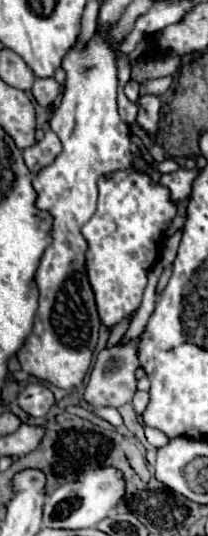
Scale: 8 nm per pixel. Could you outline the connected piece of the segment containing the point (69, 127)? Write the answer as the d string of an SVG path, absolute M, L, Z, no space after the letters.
M97 33L93 41L87 45L85 51L67 53L63 57L63 71L65 71L65 83L63 83L63 99L59 109L55 111L53 119L49 121L51 131L61 139L63 151L61 155L45 169L41 169L35 179L33 187L39 193L37 207L43 211L49 211L55 219L53 223L53 241L45 249L35 281L39 285L39 309L35 315L35 327L31 335L27 337L25 345L19 349L17 359L21 363L21 369L39 381L47 381L61 389L71 389L79 385L91 365L91 357L97 345L97 335L101 327L101 319L95 307L95 297L91 283L87 279L87 267L85 267L85 253L87 253L87 241L81 235L83 223L87 223L97 205L97 179L107 177L119 169L129 169L133 165L133 153L131 153L131 133L129 125L121 121L117 113L117 55L109 47L109 35Z

